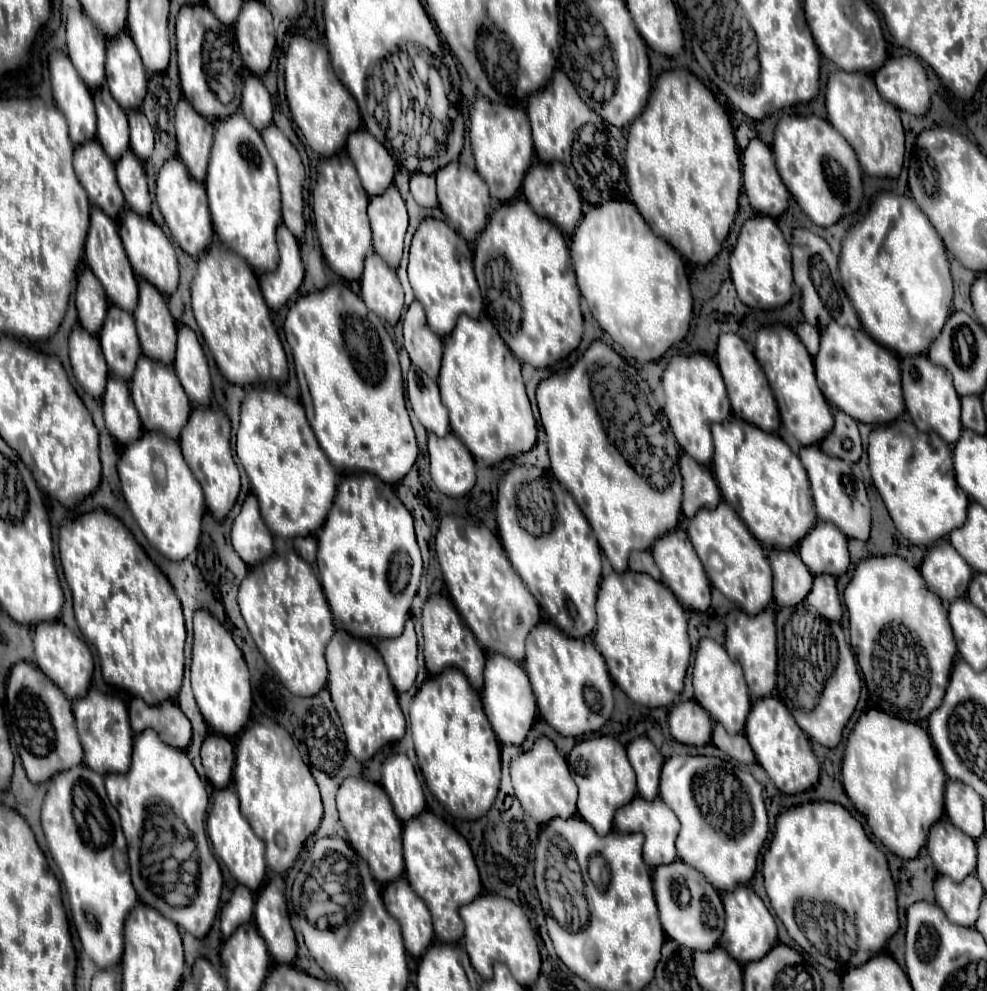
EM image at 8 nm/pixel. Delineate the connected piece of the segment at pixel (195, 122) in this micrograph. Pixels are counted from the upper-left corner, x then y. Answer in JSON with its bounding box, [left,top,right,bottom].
[175,99,213,183]

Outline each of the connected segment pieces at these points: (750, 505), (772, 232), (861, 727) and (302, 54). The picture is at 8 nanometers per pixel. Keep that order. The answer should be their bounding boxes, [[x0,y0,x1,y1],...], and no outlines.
[[713,415,817,547],[731,215,793,309],[843,709,947,859],[285,35,361,157]]

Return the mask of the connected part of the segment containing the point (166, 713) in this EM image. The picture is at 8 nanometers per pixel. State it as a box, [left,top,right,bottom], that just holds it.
[129,697,191,749]

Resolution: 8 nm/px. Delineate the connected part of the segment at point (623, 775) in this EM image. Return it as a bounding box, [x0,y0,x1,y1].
[567,735,637,835]

